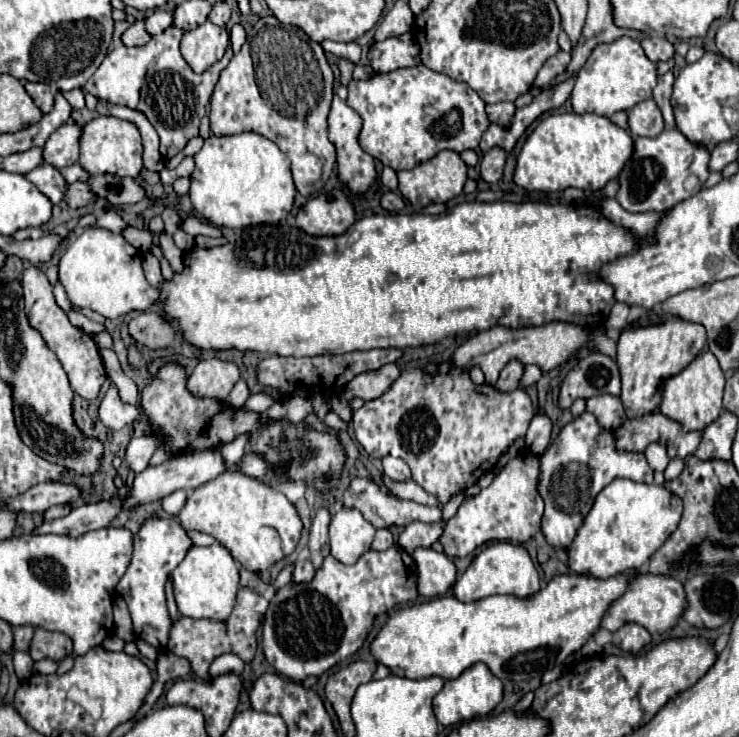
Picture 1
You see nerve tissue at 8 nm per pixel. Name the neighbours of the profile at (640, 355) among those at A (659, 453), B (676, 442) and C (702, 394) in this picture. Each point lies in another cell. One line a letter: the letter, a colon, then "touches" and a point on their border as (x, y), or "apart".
A: apart
B: touches (642, 415)
C: touches (675, 375)

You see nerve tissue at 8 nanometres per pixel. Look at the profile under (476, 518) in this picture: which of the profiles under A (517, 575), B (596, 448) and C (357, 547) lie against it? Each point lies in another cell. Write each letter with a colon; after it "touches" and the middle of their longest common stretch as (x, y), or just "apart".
A: touches (499, 540)
B: touches (539, 493)
C: apart

